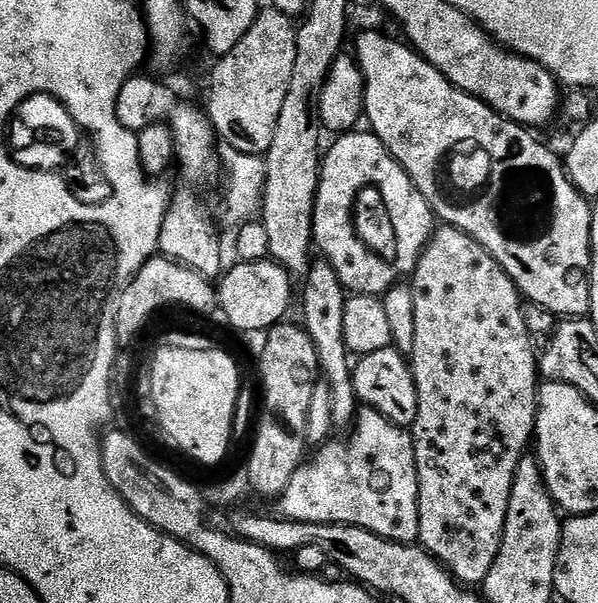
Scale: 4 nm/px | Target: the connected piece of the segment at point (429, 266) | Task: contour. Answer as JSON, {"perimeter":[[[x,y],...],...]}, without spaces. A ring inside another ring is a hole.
{"perimeter":[[[438,226],[433,237],[420,259],[410,284],[412,298],[416,302],[416,346],[410,360],[410,369],[414,371],[418,409],[416,422],[412,425],[414,437],[414,453],[416,454],[416,470],[418,471],[418,513],[420,514],[420,530],[417,543],[425,548],[459,584],[463,586],[480,586],[488,578],[488,570],[492,570],[492,562],[496,562],[496,554],[502,545],[504,534],[504,518],[508,514],[508,498],[512,494],[512,482],[516,474],[516,466],[522,456],[527,455],[534,435],[534,423],[538,417],[538,389],[540,387],[540,356],[536,351],[534,340],[528,334],[528,326],[524,322],[523,297],[510,275],[494,261],[492,254],[480,246],[466,232],[449,226]]]}

